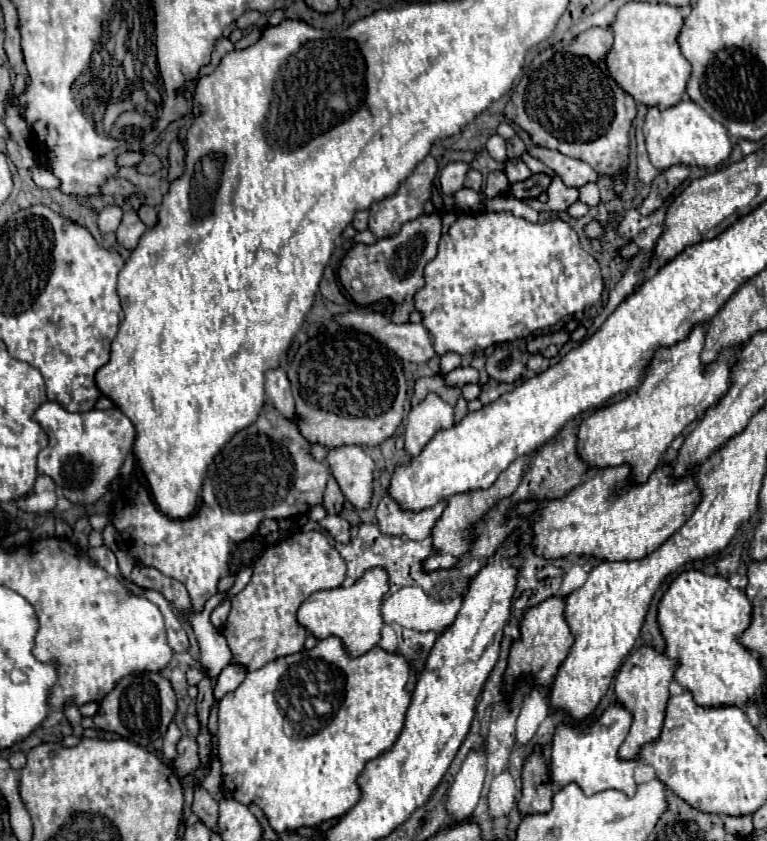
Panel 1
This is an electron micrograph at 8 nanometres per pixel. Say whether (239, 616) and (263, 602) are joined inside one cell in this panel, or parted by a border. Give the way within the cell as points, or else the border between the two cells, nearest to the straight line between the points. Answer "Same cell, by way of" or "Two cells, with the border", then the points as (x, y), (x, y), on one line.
Same cell, by way of (244, 620), (254, 610)

